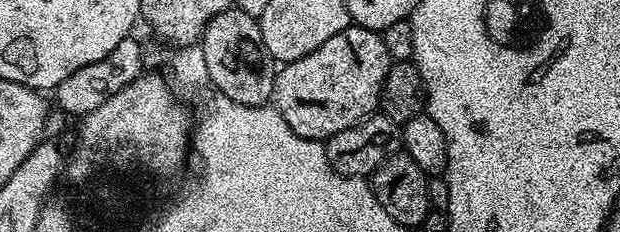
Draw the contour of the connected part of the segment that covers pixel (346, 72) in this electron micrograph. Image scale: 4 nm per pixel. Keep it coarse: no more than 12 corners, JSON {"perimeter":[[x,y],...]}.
{"perimeter":[[348,24],[275,74],[274,108],[326,142],[372,116],[393,62]]}

